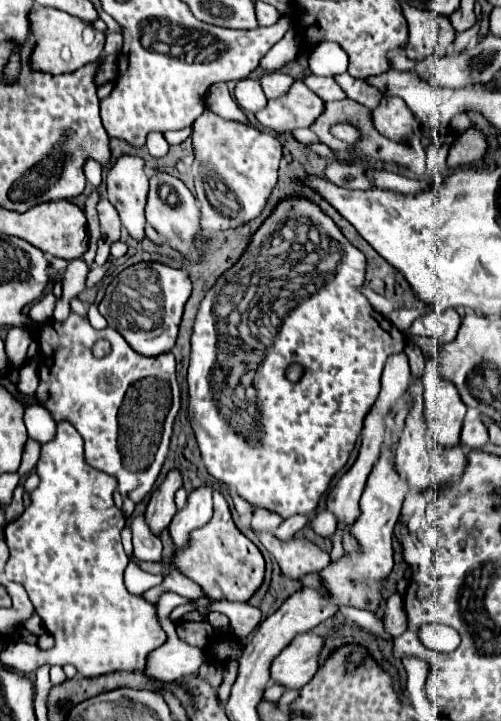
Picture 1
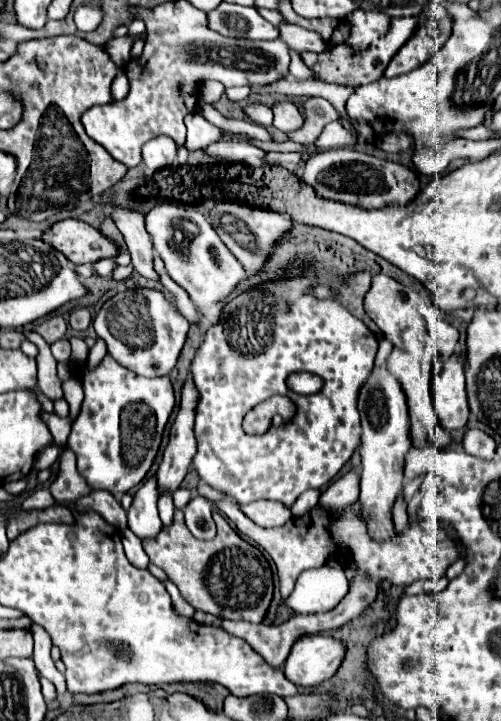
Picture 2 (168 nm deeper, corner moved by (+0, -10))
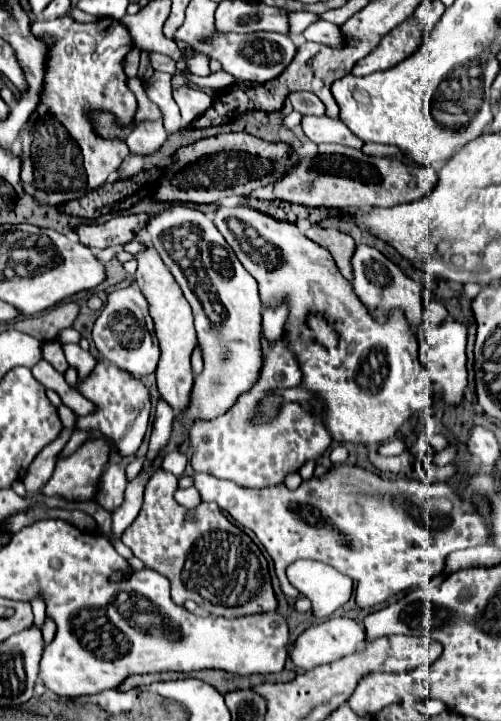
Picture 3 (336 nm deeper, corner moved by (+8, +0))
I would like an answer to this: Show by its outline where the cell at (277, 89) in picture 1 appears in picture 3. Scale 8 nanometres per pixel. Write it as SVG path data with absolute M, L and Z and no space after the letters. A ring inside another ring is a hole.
M304 116L302 130L316 144L334 142L334 144L342 144L342 146L350 146L350 148L362 148L362 144L364 144L338 118L334 120L328 116Z

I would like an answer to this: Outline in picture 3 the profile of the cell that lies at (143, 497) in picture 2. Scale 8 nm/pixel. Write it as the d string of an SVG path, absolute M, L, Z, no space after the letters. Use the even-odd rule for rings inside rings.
M160 398L158 406L156 406L154 422L152 422L150 450L146 454L146 464L144 466L148 466L148 462L152 460L152 454L156 454L156 450L160 450L160 446L164 446L164 442L168 442L168 430L172 430L172 418L174 418L174 412L172 412L170 404Z

